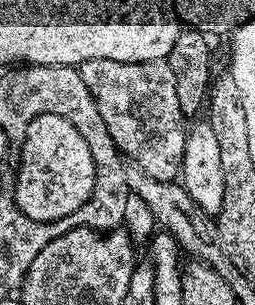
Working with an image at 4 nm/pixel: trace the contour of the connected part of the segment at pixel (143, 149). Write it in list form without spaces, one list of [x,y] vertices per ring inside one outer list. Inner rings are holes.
[[[85,60],[78,67],[81,80],[85,80],[85,88],[93,94],[97,104],[97,112],[101,112],[101,120],[105,120],[105,128],[109,128],[109,136],[113,136],[116,151],[128,163],[153,180],[174,182],[180,177],[183,168],[183,153],[188,127],[181,112],[181,104],[177,104],[177,84],[173,81],[173,68],[165,60],[157,62],[118,62],[117,60]]]

